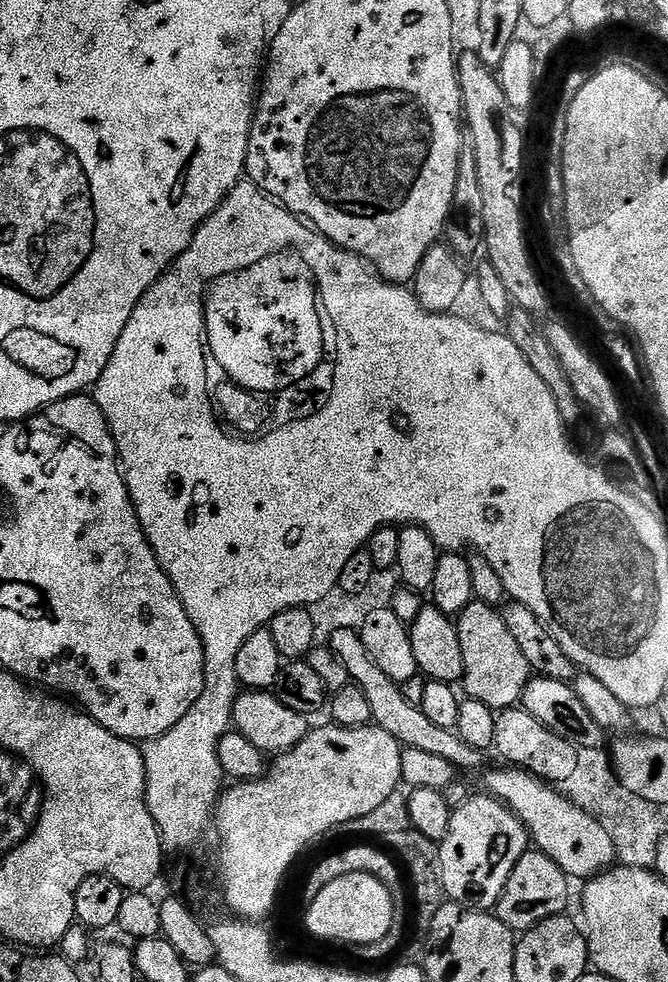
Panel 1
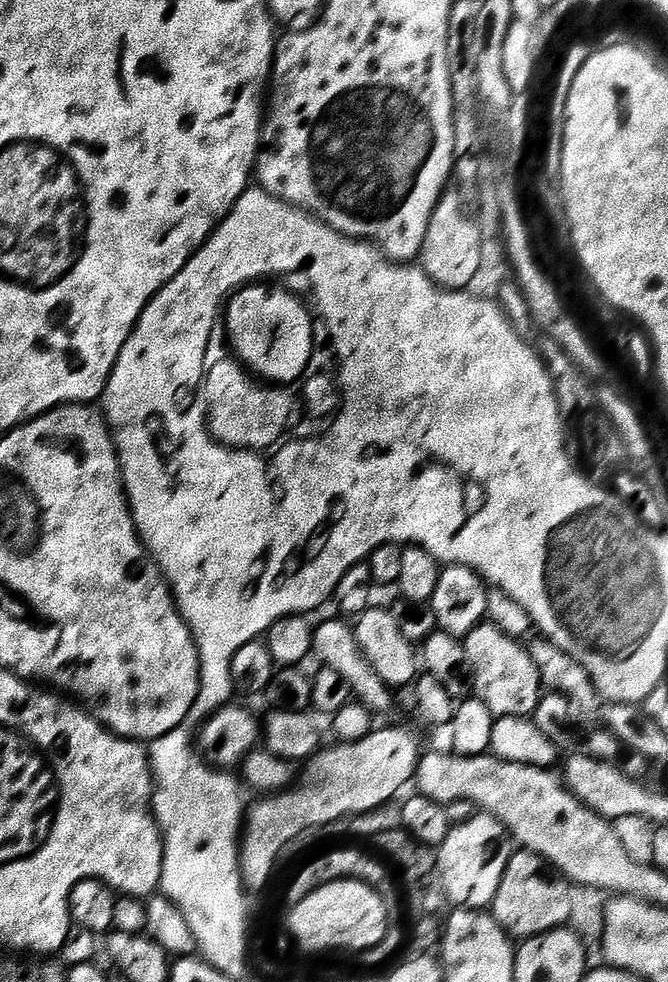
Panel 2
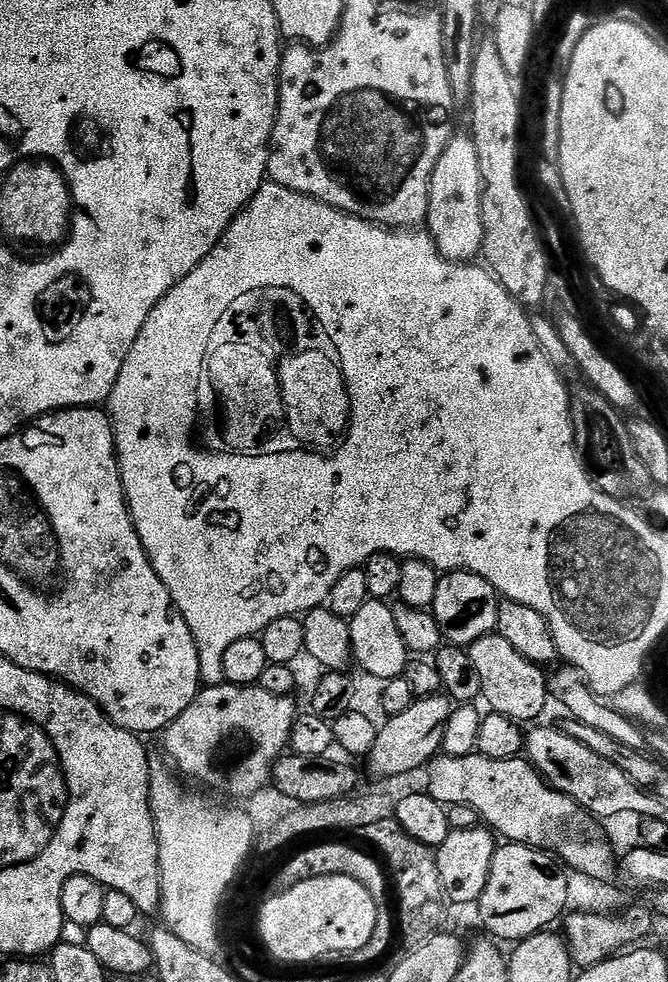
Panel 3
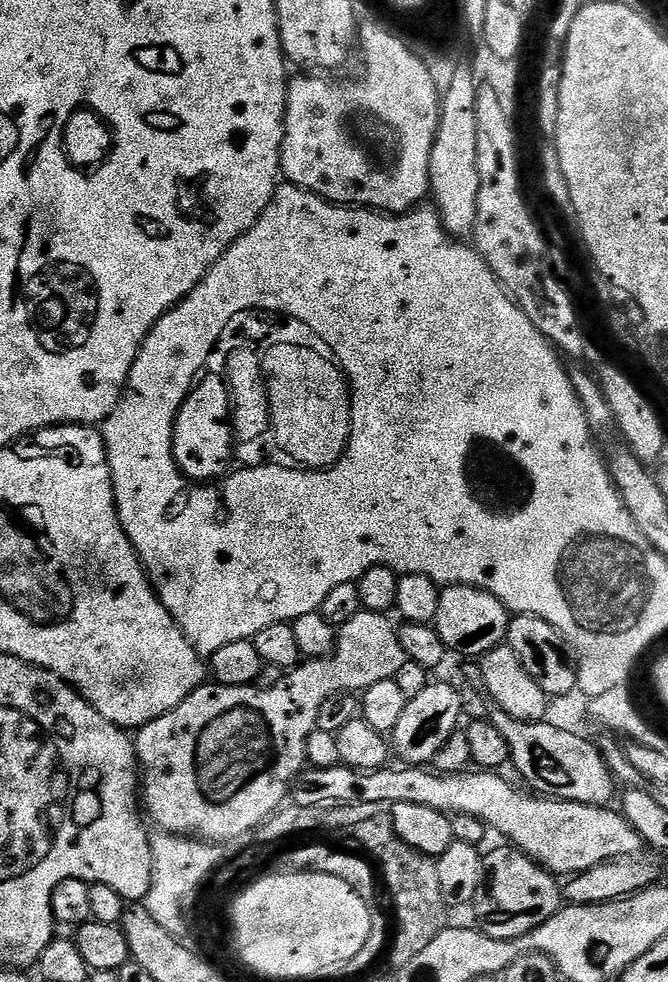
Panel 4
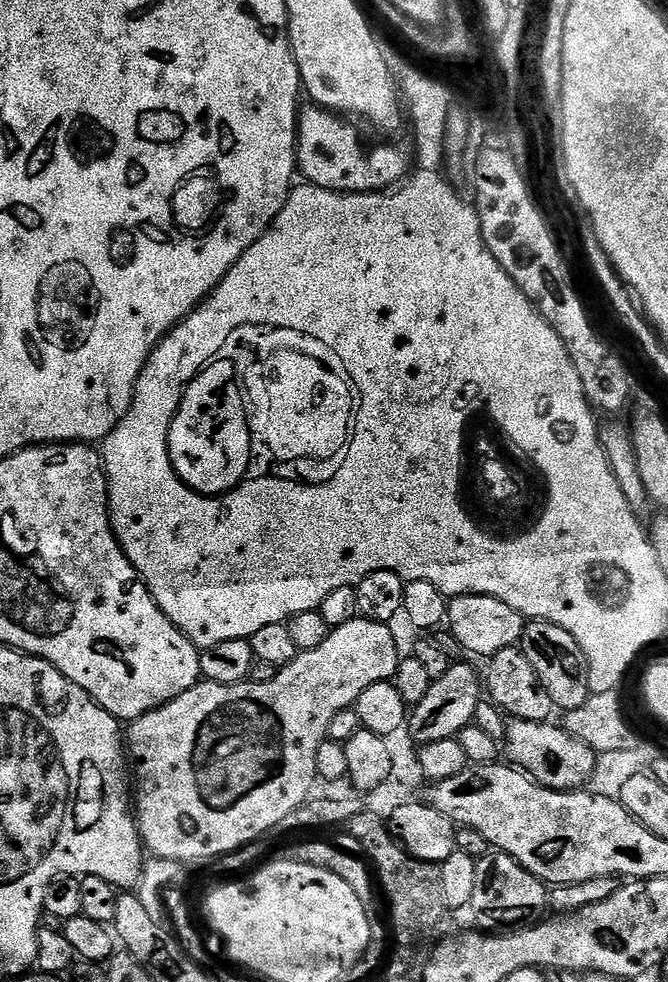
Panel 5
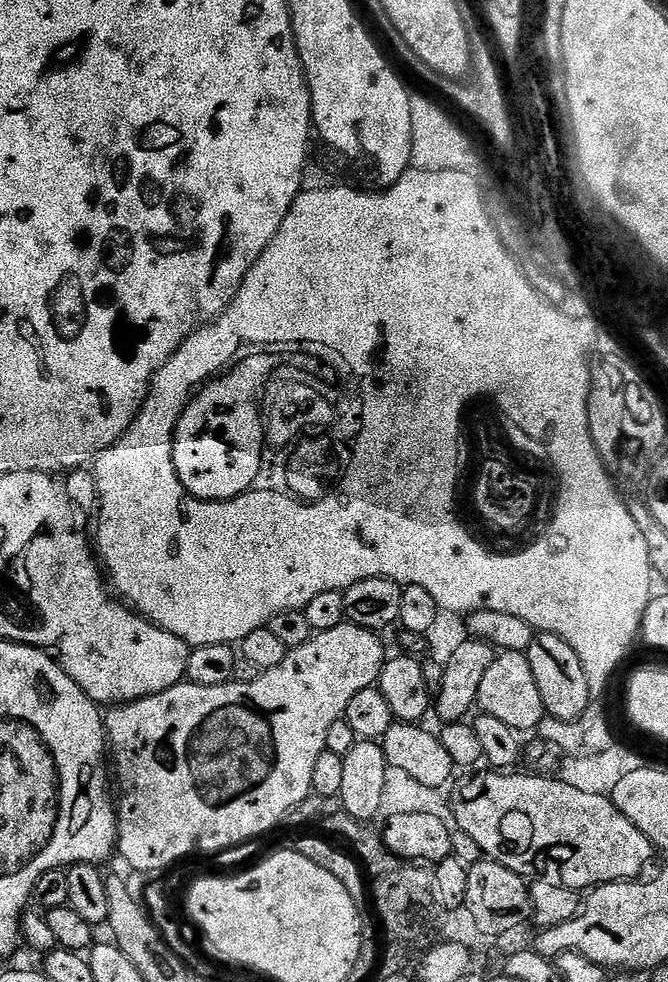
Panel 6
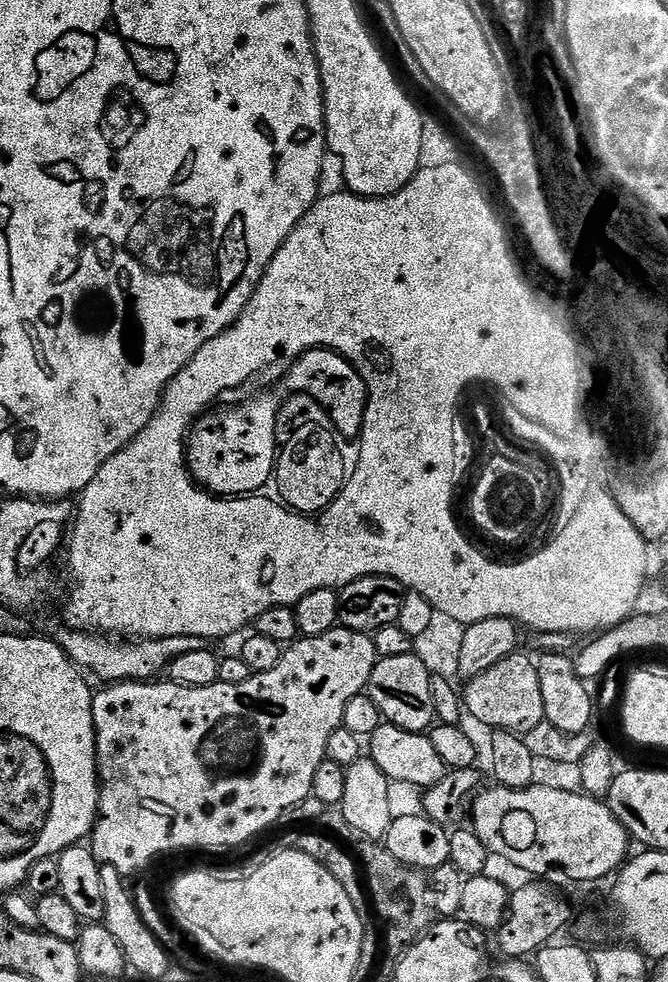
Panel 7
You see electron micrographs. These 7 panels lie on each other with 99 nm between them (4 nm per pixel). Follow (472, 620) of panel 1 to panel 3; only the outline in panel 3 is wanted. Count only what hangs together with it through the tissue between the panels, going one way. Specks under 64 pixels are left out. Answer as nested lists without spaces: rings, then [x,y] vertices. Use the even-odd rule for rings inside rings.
[[[499,634],[486,635],[478,638],[467,649],[470,662],[474,662],[474,670],[478,670],[480,694],[483,703],[488,703],[493,713],[505,716],[517,722],[536,720],[550,704],[548,679],[545,669],[539,664],[530,662],[506,642]]]

